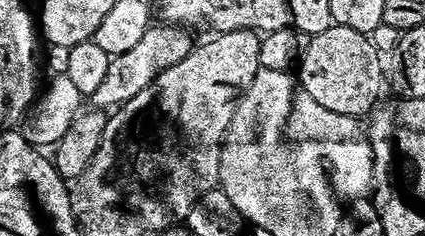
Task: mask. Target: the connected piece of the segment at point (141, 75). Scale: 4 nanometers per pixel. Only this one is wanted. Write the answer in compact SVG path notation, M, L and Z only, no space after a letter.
M157 23L149 27L147 34L139 39L136 47L123 51L123 55L110 57L107 75L99 83L99 88L91 94L92 108L97 111L116 110L126 101L135 99L135 95L139 95L139 91L143 91L147 83L167 71L167 67L175 67L179 59L187 59L195 44L194 38L191 39L188 33L190 32L184 26Z

